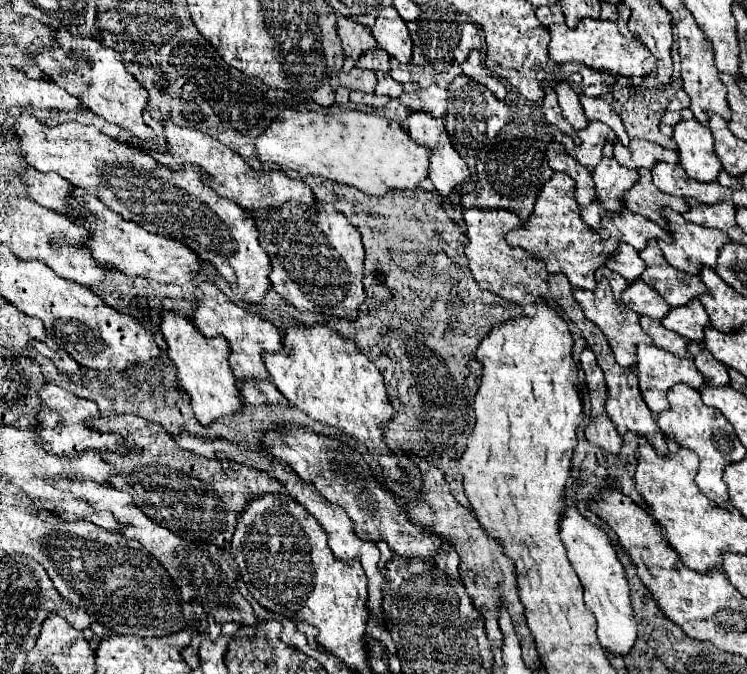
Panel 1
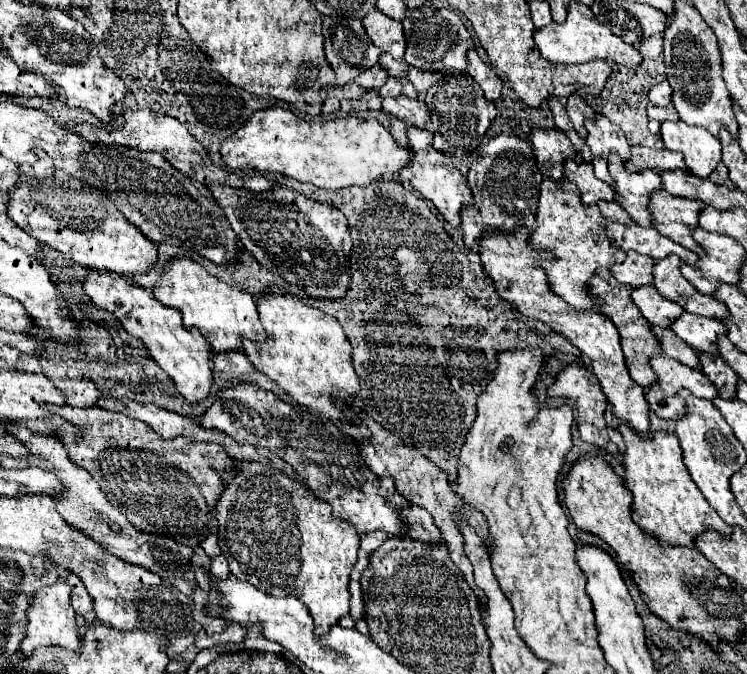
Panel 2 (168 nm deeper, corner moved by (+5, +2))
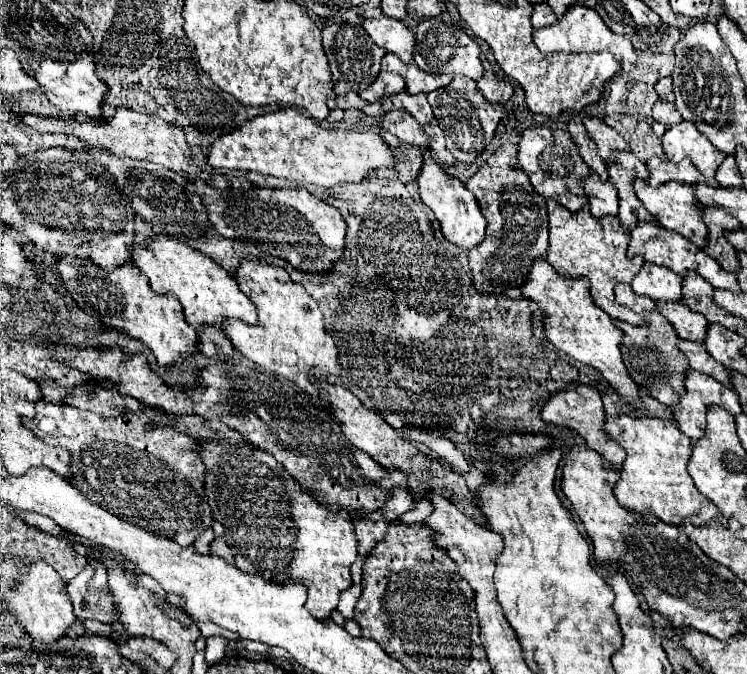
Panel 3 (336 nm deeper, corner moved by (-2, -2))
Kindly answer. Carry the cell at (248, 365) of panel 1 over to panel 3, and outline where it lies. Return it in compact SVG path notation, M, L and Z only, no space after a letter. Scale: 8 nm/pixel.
M157 237L149 245L131 245L131 255L133 263L141 269L141 273L147 275L149 285L155 293L159 295L173 293L181 301L185 321L193 329L199 331L203 327L215 327L223 331L225 317L239 317L249 325L257 323L257 309L249 301L249 297L239 289L235 277L229 275L225 269L221 269L203 253L183 243L175 243L173 239Z

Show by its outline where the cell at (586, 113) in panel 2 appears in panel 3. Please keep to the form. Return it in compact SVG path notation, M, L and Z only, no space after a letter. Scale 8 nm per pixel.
M585 117L583 125L585 125L589 137L597 143L601 159L607 161L611 157L613 149L629 149L627 143L623 141L623 137L613 127L609 127L605 121L601 121L599 117Z

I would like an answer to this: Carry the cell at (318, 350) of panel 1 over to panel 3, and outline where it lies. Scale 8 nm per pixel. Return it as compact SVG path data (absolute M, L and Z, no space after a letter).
M243 261L235 273L235 279L239 283L239 289L255 303L259 313L259 321L253 327L239 319L225 321L225 333L241 355L271 373L283 375L311 395L315 395L315 385L309 377L311 371L317 369L321 373L341 375L343 367L339 363L339 353L333 337L325 329L319 305L301 285L291 281L289 273L283 267Z

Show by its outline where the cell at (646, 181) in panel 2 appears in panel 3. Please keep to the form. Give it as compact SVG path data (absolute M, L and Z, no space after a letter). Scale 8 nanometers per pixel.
M641 179L633 181L633 189L637 193L637 199L645 205L645 209L655 217L655 221L659 225L663 225L665 229L671 229L679 235L683 235L685 239L689 239L691 243L695 243L697 247L703 249L705 245L705 237L707 237L707 227L703 225L699 211L697 211L697 201L693 197L693 189L687 183L679 183L679 181L669 181L663 183L659 187L651 187Z

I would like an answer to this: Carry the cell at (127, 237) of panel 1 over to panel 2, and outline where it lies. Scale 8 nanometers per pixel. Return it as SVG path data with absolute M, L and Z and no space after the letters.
M42 153L42 159L36 159L36 165L18 167L20 183L16 183L16 191L4 193L6 213L36 241L64 253L88 269L114 271L126 277L144 273L156 263L156 243L146 239L98 189L68 177L68 173L56 173L46 153Z

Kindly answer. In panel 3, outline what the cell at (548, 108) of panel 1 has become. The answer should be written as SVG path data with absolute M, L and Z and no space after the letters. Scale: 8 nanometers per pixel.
M573 115L573 117L571 117L571 121L569 121L569 133L571 133L571 137L573 137L573 141L575 141L581 157L583 157L583 161L585 161L595 173L599 173L599 177L603 177L603 181L607 181L609 173L607 173L607 169L605 169L605 163L603 163L603 159L597 155L595 143L593 143L591 137L587 135L587 131L585 131L579 115Z

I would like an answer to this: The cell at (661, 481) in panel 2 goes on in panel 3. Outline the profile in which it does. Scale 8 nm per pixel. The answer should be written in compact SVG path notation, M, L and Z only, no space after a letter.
M619 415L605 421L605 433L627 453L627 459L621 467L621 479L613 491L621 507L639 515L655 515L663 523L677 527L683 525L685 519L691 519L693 525L705 525L711 519L719 519L723 525L727 525L727 519L719 513L719 509L715 509L715 505L695 489L695 483L687 473L691 441L675 423Z

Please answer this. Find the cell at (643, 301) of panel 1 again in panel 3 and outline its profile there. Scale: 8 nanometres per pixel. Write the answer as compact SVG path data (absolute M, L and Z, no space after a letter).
M657 301L657 311L673 325L679 337L691 341L703 341L707 319L701 313L691 311L689 307L677 301Z

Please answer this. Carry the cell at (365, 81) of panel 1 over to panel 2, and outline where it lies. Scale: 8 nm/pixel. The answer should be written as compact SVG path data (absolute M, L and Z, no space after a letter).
M348 83L344 87L332 87L326 93L332 97L338 97L338 99L360 99L366 91L362 87L358 87L356 83Z

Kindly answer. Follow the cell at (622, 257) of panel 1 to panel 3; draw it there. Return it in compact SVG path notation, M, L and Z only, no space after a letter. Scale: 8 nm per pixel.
M645 263L631 281L631 289L653 301L679 301L681 277L667 267Z

